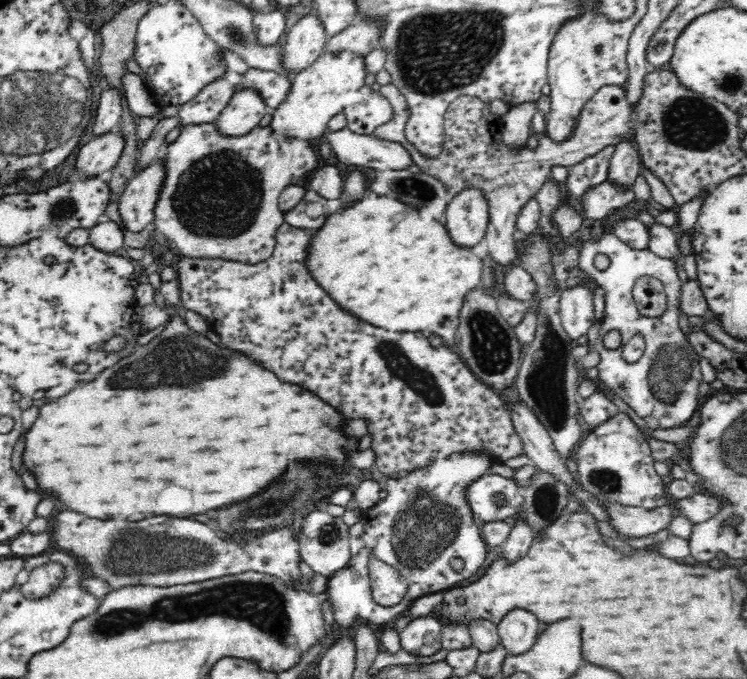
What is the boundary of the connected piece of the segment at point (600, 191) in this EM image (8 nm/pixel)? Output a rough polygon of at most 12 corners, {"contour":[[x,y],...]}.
{"contour":[[610,179],[580,202],[583,217],[599,220],[632,204],[632,186]]}

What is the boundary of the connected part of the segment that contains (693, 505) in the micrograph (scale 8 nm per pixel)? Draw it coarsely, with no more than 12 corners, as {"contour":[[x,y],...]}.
{"contour":[[696,493],[670,503],[692,526],[720,510],[720,499]]}

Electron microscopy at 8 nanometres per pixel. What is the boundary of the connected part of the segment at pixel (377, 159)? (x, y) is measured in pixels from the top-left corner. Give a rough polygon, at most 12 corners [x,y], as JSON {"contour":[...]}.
{"contour":[[348,127],[328,141],[348,166],[406,170],[400,144]]}

